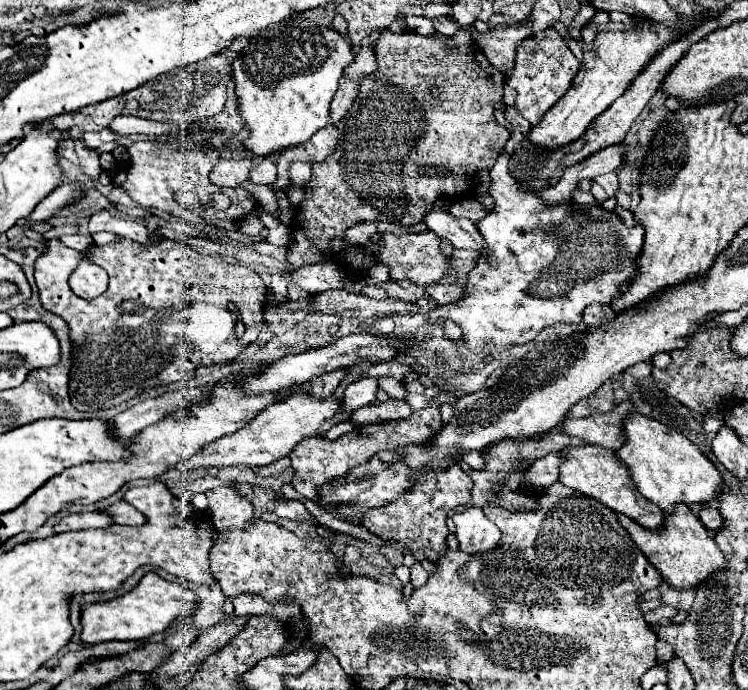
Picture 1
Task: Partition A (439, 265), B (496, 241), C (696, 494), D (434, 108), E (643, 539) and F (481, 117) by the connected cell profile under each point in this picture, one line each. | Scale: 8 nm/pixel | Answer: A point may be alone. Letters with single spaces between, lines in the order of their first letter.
A
B
C
D F
E

